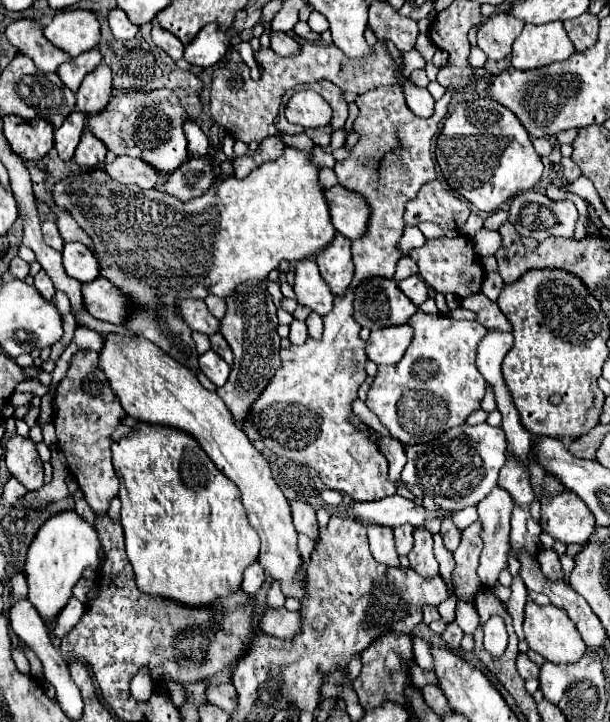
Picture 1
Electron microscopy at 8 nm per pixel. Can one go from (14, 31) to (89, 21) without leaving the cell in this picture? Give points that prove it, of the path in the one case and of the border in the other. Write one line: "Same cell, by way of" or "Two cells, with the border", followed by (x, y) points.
Two cells, with the border (44, 26), (43, 35), (47, 38), (47, 41), (50, 41), (57, 49), (61, 49), (61, 51), (64, 51), (72, 58)

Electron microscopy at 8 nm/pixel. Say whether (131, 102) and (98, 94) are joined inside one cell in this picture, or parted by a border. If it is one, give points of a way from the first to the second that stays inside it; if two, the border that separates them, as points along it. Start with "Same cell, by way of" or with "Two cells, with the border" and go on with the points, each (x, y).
Two cells, with the border (88, 117), (95, 116), (97, 115), (97, 113), (102, 113), (103, 109), (107, 108), (110, 98), (114, 94)

